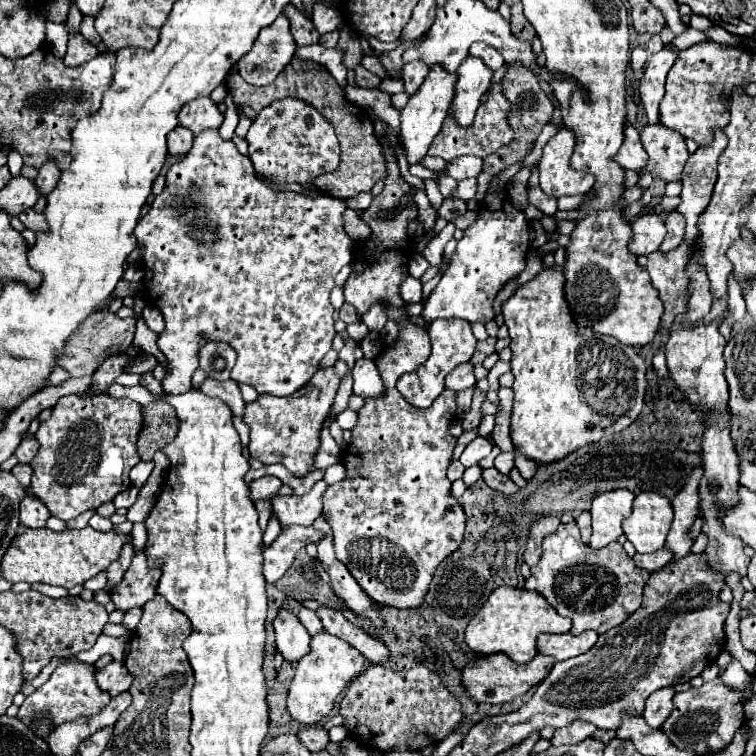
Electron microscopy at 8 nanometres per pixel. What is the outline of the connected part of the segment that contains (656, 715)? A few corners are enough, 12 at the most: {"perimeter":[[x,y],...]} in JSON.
{"perimeter":[[673,688],[656,690],[645,702],[645,720],[658,729],[673,712]]}

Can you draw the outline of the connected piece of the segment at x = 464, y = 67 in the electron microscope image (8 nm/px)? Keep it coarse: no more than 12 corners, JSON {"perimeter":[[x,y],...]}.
{"perimeter":[[479,58],[457,68],[449,116],[457,126],[473,124],[479,98],[493,72]]}

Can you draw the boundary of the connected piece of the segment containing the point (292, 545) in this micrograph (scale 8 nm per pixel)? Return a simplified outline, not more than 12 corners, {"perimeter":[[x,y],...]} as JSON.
{"perimeter":[[287,526],[265,548],[263,576],[277,582],[307,544],[311,526]]}

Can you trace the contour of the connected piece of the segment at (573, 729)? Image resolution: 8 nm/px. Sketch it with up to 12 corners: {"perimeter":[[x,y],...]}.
{"perimeter":[[573,722],[555,730],[551,744],[577,744],[597,728]]}

